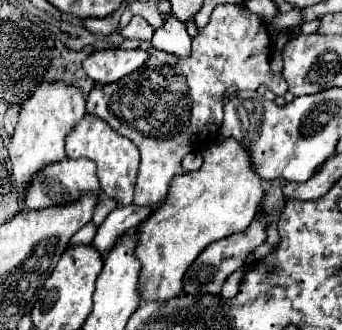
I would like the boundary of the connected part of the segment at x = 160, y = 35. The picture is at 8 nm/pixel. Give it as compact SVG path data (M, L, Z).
M168 16L166 22L154 32L152 46L164 52L170 52L178 58L184 58L190 54L190 36L186 32L186 26L180 20L174 20L174 16Z

